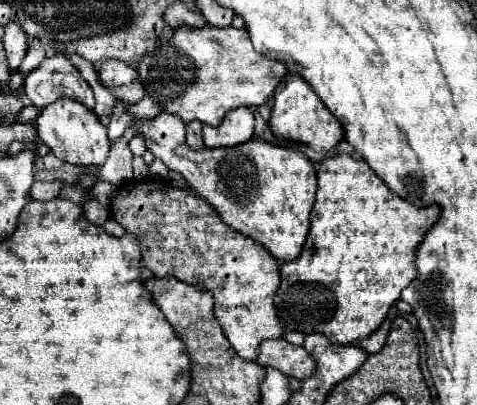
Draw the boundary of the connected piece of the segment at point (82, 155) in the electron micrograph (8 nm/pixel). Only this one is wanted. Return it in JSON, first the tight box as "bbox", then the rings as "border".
{"bbox":[37,99,109,167],"border":[[[59,99],[53,107],[45,107],[45,111],[37,117],[37,131],[39,139],[53,151],[55,157],[77,167],[99,167],[109,155],[107,129],[99,123],[93,111],[85,111],[85,107],[73,103],[71,99]]]}

